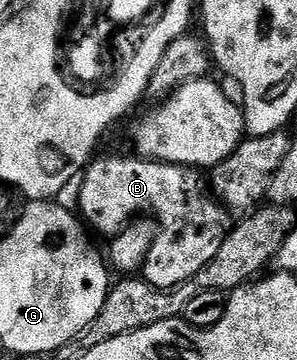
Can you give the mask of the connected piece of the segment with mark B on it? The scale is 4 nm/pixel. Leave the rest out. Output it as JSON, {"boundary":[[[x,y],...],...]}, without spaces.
{"boundary":[[[137,155],[129,156],[99,156],[91,160],[80,177],[82,186],[78,189],[77,212],[95,234],[110,233],[109,235],[121,233],[123,228],[139,215],[149,215],[158,230],[152,243],[152,251],[148,251],[148,259],[142,264],[140,273],[152,287],[172,290],[177,285],[188,283],[188,279],[200,275],[200,271],[204,271],[204,267],[208,267],[208,263],[216,259],[216,251],[220,251],[220,243],[224,243],[228,232],[227,226],[222,226],[224,211],[219,202],[204,188],[204,177],[199,170],[184,165],[169,165],[163,161],[148,161]]]}

